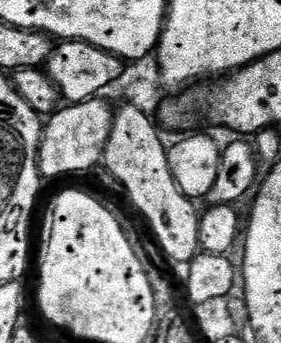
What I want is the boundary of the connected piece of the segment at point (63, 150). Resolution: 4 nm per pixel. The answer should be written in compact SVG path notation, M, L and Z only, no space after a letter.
M103 98L86 100L80 104L70 103L63 107L56 109L44 125L39 147L39 175L43 178L75 176L78 172L87 172L103 164L105 146L115 121L113 108Z

